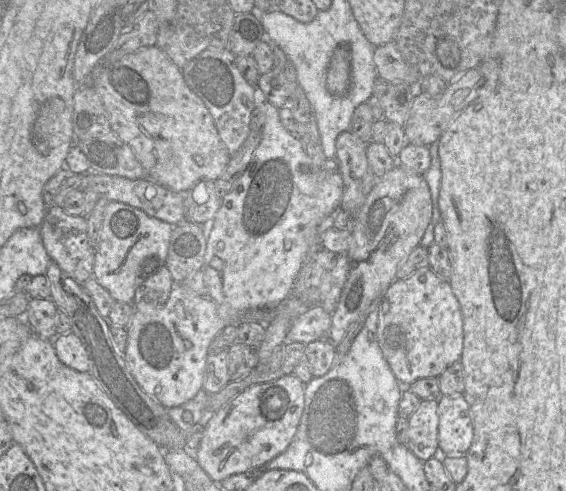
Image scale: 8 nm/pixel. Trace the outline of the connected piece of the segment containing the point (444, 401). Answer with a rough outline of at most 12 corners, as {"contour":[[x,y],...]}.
{"contour":[[464,393],[438,399],[438,447],[465,456],[473,423]]}

